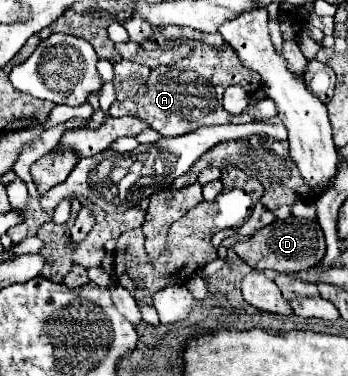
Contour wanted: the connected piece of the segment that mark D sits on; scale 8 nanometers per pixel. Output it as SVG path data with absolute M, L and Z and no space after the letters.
M290 216L286 220L274 220L262 230L254 232L248 240L236 242L232 250L254 270L276 270L284 274L298 274L314 268L326 254L322 228L316 220Z

